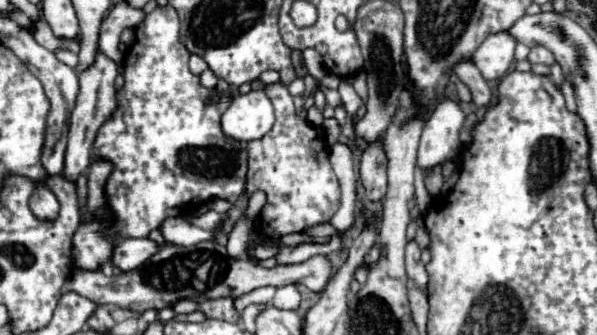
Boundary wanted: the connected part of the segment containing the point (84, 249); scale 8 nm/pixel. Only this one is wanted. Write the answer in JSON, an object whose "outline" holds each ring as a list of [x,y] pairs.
{"outline":[[[96,160],[90,164],[88,172],[88,216],[90,220],[80,224],[80,228],[74,234],[74,246],[72,246],[72,258],[74,264],[82,270],[96,270],[100,264],[108,262],[112,256],[112,242],[106,238],[108,232],[108,208],[106,208],[106,198],[104,198],[104,178],[112,172],[112,164],[104,160]]]}

